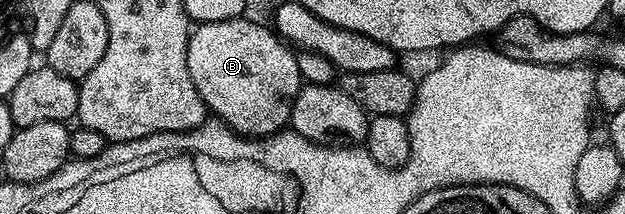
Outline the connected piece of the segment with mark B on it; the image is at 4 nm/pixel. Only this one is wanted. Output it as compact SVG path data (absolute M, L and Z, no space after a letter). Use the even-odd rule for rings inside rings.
M246 18L192 27L187 37L187 65L189 78L193 78L193 86L197 86L208 113L248 138L266 138L284 131L291 122L293 102L305 84L296 53L266 23Z

